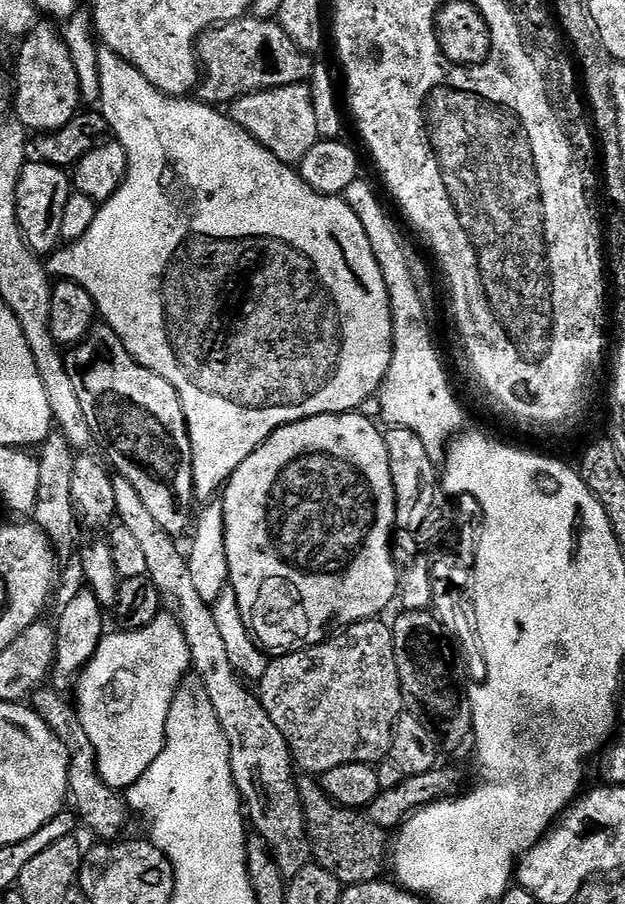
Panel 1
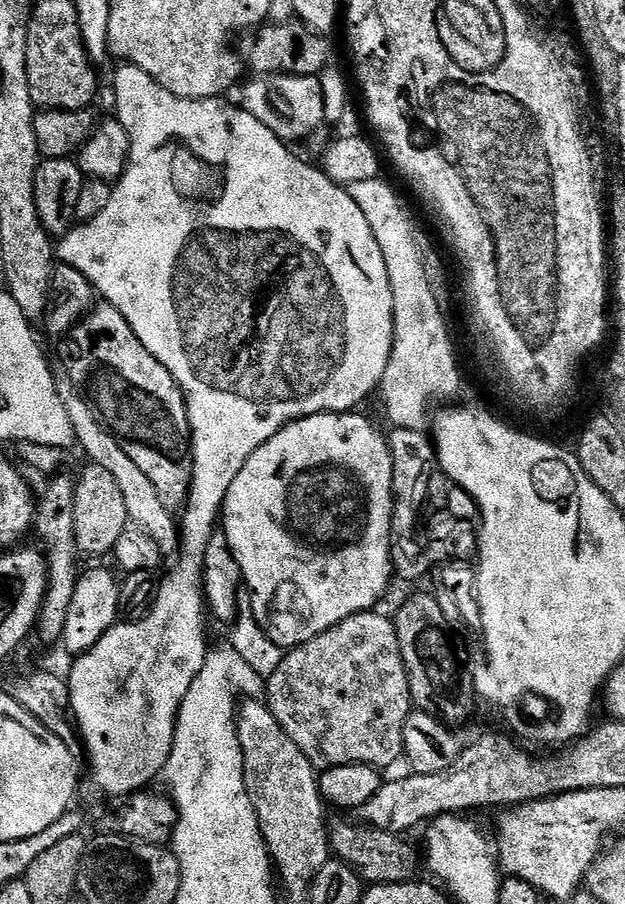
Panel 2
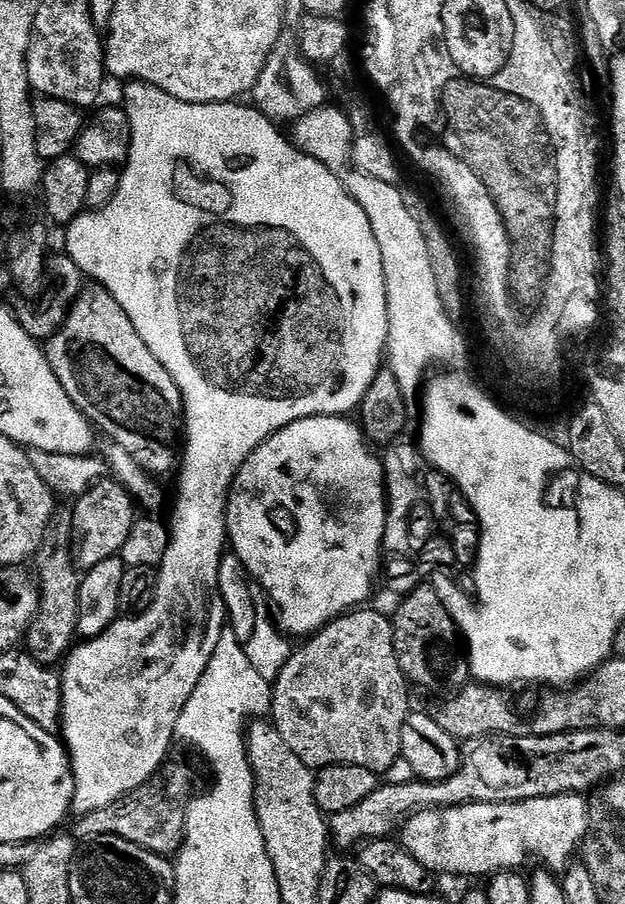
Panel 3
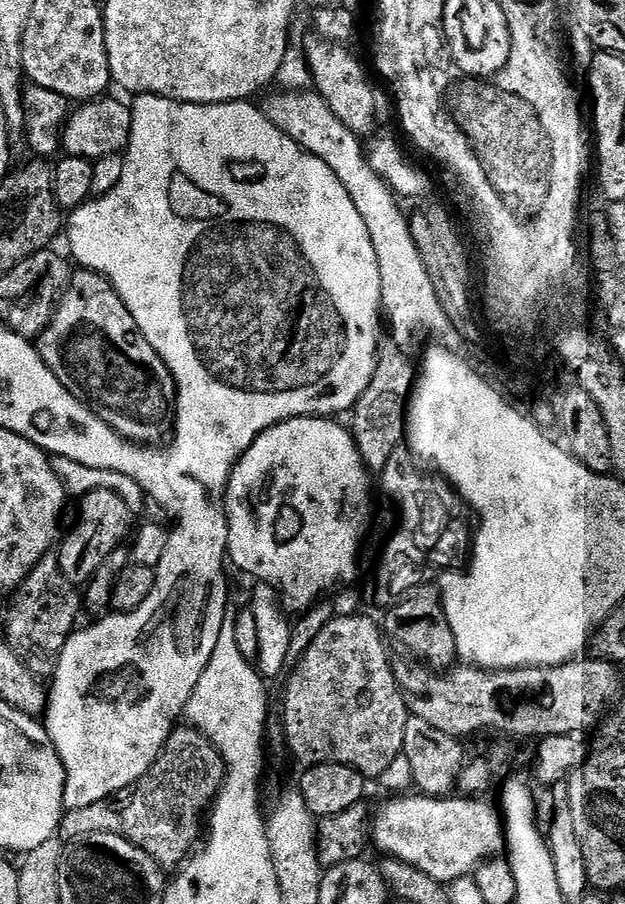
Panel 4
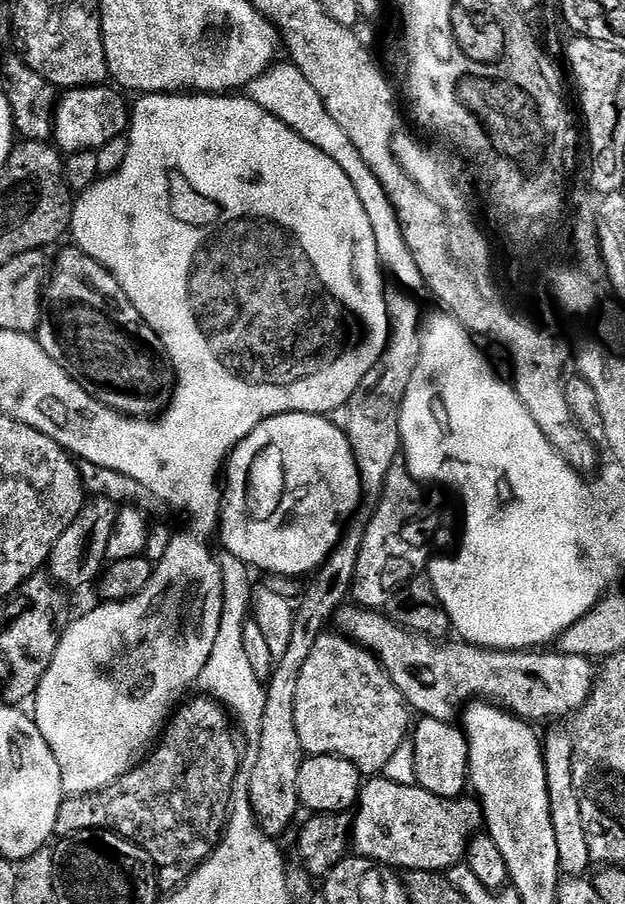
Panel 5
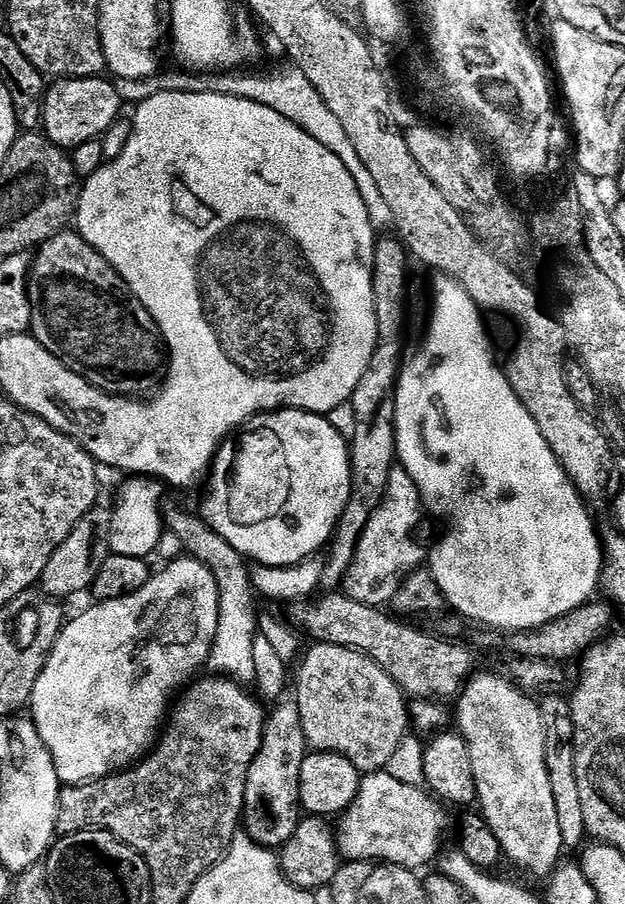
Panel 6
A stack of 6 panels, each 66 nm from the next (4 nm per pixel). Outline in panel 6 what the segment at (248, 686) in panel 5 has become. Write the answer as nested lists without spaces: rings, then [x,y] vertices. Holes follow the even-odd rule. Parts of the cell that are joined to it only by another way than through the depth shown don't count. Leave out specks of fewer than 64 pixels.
[[[165,507],[162,512],[162,524],[169,532],[173,532],[178,538],[178,542],[186,549],[187,555],[202,562],[210,570],[210,574],[216,579],[218,586],[218,630],[214,634],[214,642],[212,643],[212,653],[208,655],[207,667],[213,668],[213,673],[219,674],[224,678],[231,678],[237,682],[255,681],[254,674],[254,646],[252,639],[258,634],[258,611],[256,612],[255,604],[258,601],[257,593],[252,587],[252,575],[249,565],[243,556],[238,554],[238,550],[234,550],[234,546],[230,546],[230,542],[226,542],[226,538],[222,538],[222,534],[218,534],[208,525],[207,519],[191,516],[188,512],[182,512],[178,508]]]

